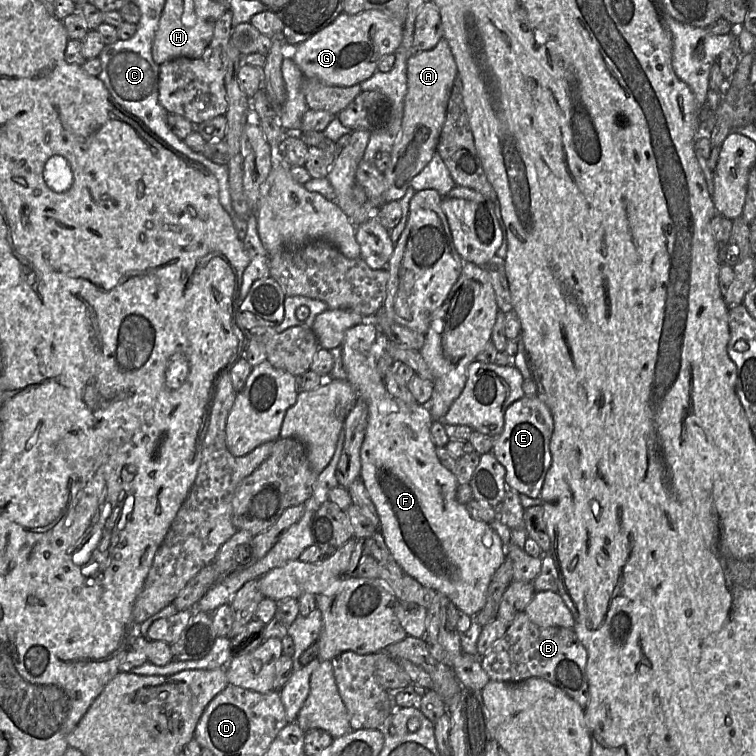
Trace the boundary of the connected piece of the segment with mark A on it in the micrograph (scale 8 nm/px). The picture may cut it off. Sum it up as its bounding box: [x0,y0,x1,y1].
[384,38,457,203]

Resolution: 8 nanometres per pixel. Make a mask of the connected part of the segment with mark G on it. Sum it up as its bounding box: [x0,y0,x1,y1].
[289,10,403,86]

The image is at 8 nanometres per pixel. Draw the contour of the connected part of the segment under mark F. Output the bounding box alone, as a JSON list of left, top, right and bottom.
[341,320,505,617]

